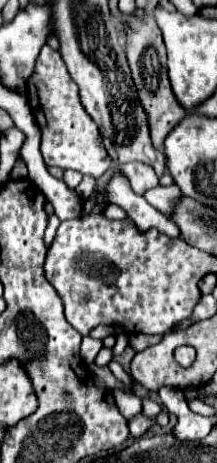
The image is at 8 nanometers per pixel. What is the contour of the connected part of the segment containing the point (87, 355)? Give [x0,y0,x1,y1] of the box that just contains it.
[81,338,103,364]

